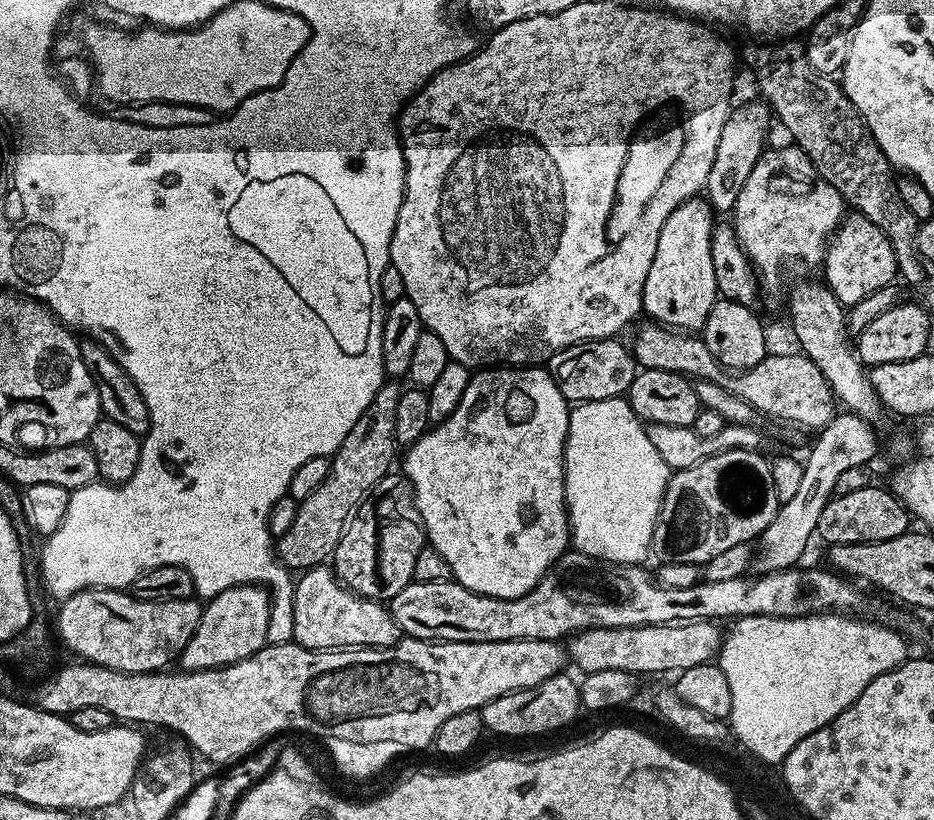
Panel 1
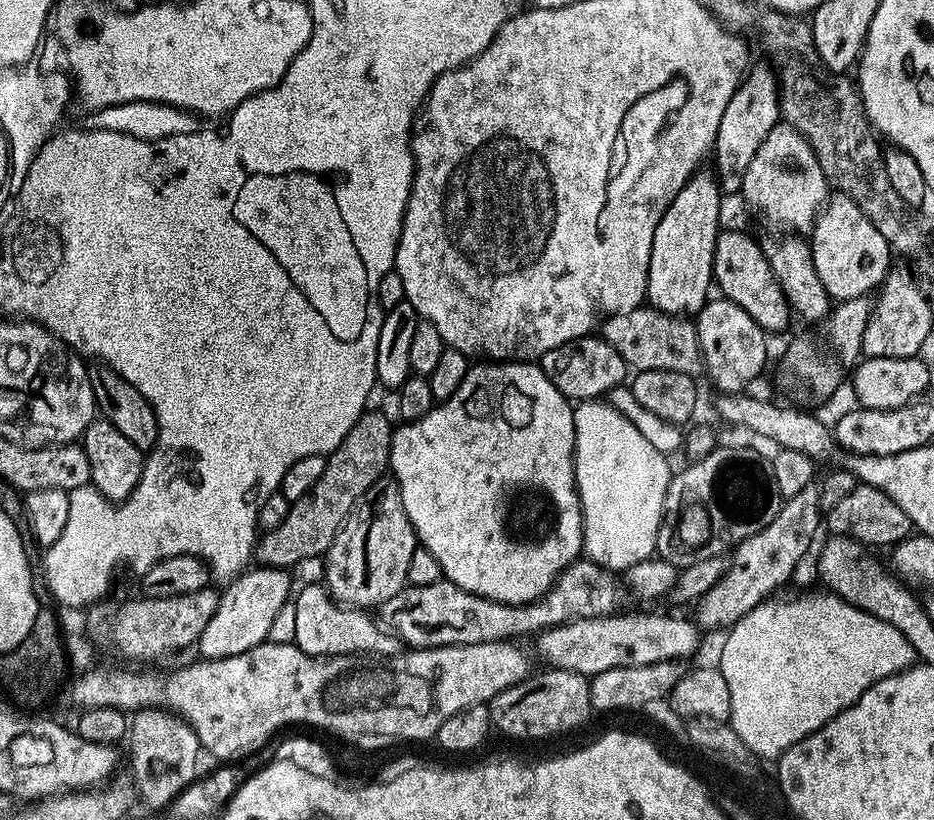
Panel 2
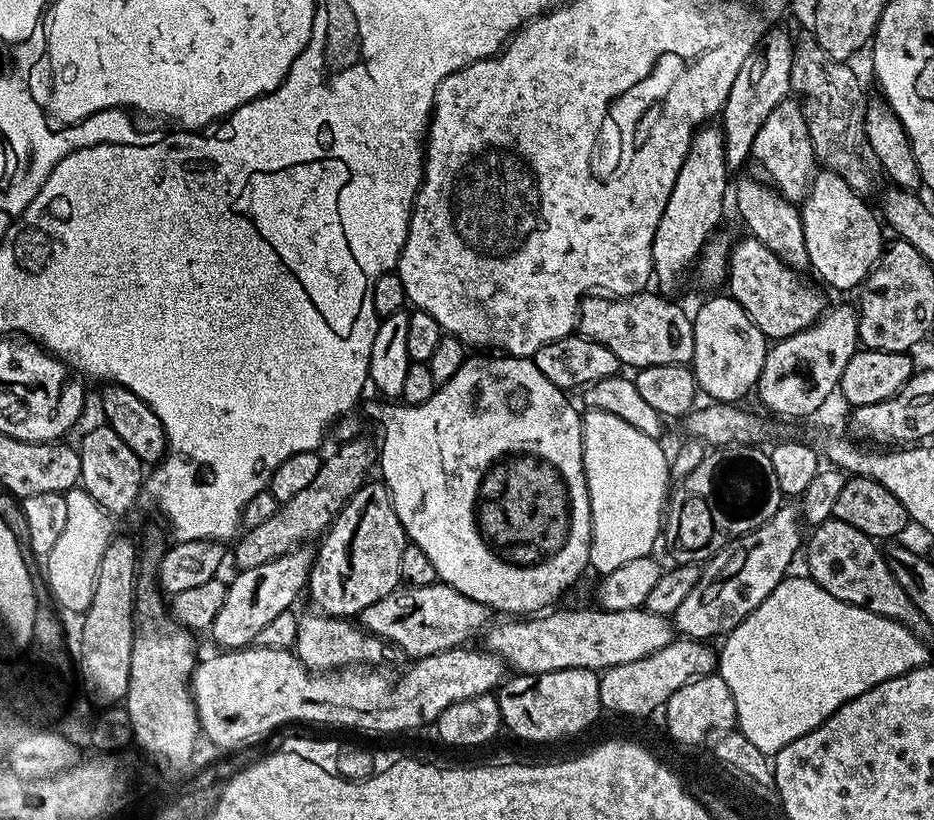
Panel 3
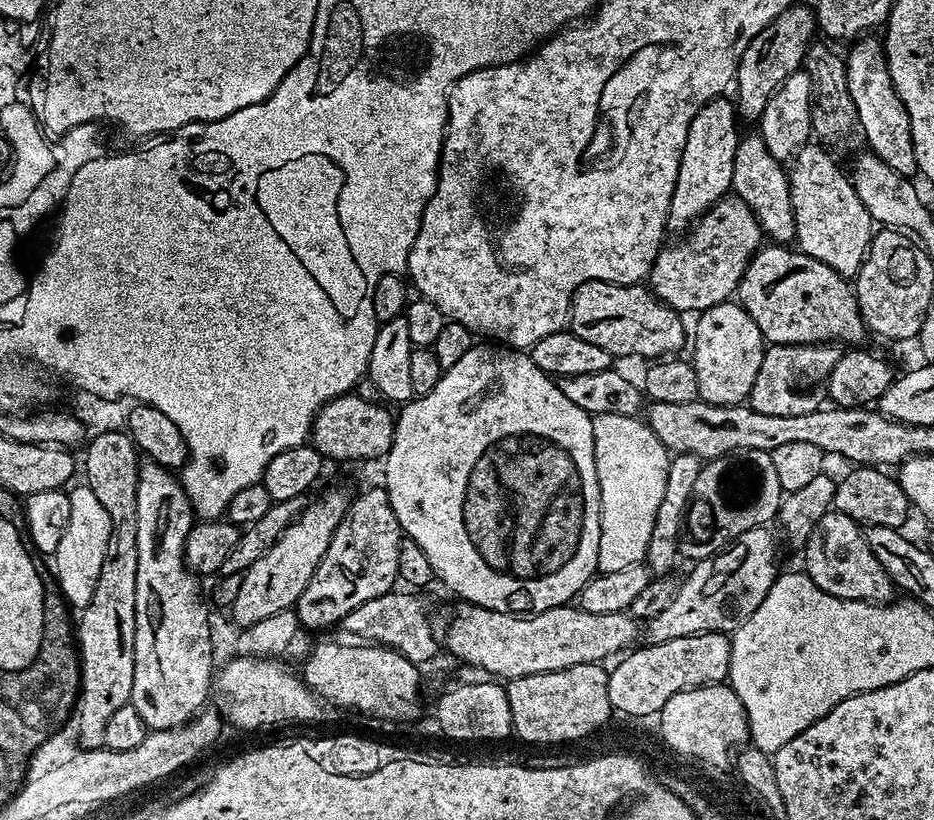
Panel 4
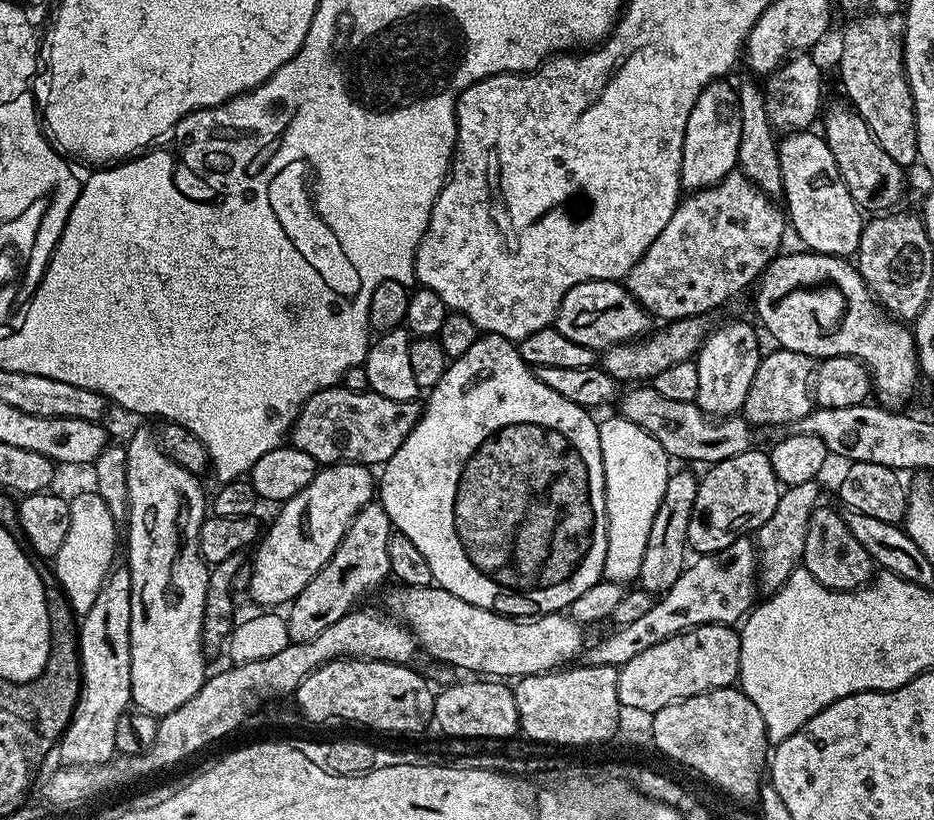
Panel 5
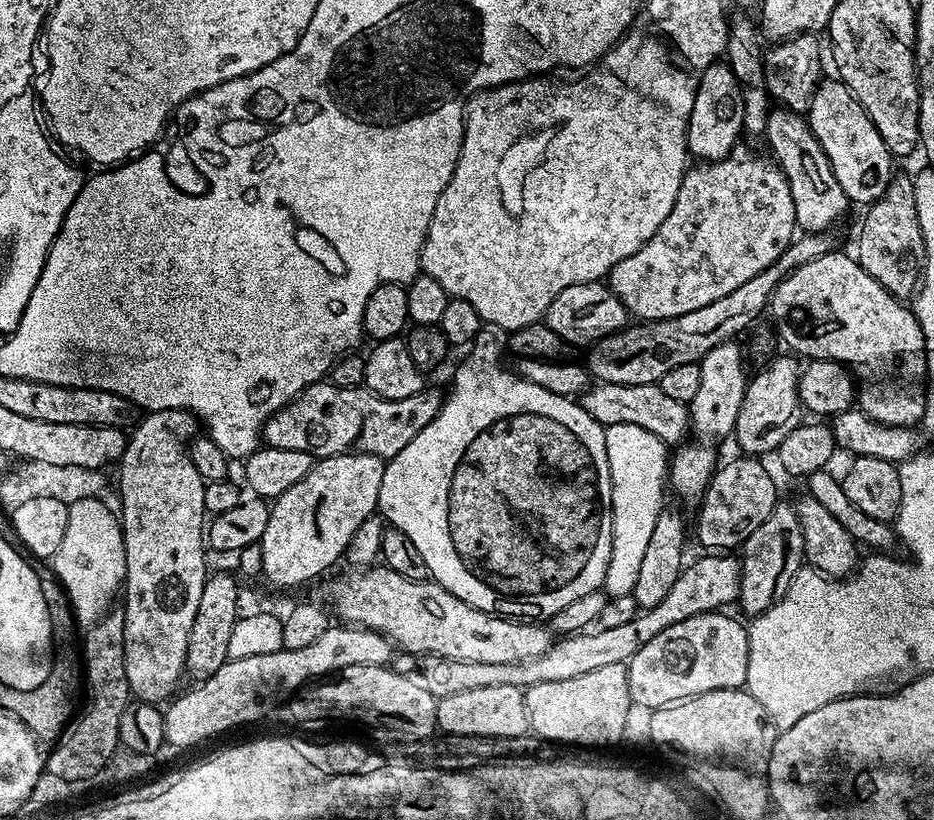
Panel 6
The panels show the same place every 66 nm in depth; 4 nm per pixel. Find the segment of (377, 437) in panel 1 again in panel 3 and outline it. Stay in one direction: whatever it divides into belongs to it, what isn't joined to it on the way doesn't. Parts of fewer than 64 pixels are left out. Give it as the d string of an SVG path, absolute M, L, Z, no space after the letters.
M357 438L341 443L340 449L329 460L327 457L321 463L318 475L315 476L314 482L310 482L310 486L306 486L306 490L301 490L296 497L283 501L280 509L269 521L247 529L235 541L237 569L243 570L253 568L255 564L274 562L307 545L309 543L307 540L316 542L323 537L324 533L332 527L341 510L348 505L353 494L369 483L368 471L371 468L373 471L377 467L377 445L364 439Z

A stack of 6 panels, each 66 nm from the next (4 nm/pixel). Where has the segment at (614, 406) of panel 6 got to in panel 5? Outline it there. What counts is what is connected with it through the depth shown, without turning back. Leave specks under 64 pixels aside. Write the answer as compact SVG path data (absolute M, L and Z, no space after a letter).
M648 384L631 388L634 389L621 395L619 413L650 433L671 459L706 462L705 464L711 466L733 457L734 454L749 451L750 425L743 415L737 414L713 420L701 411L695 401L690 403L671 401Z

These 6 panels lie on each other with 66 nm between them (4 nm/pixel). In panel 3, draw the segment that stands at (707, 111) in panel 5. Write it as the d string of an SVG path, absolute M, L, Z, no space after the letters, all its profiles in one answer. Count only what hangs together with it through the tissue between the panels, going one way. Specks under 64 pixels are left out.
M723 127L696 129L690 150L682 162L682 170L678 170L678 178L674 182L674 190L670 190L670 198L666 202L666 210L658 222L658 230L654 234L652 247L652 271L655 279L660 279L659 291L672 294L680 284L680 275L691 269L700 259L704 245L712 239L717 231L716 223L724 212L724 195L729 195L730 169L726 162Z

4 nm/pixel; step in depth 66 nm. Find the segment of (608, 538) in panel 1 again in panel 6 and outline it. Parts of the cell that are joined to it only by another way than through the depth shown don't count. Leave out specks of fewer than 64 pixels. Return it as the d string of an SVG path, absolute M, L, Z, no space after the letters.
M610 425L605 427L604 437L606 438L606 458L610 462L610 478L612 479L612 545L610 546L610 566L606 566L603 591L608 596L630 596L636 590L638 573L642 567L642 557L646 555L646 546L650 542L650 534L654 531L654 522L658 522L658 514L666 504L666 501L664 501L664 488L666 492L666 477L670 467L670 452L663 441L638 425Z

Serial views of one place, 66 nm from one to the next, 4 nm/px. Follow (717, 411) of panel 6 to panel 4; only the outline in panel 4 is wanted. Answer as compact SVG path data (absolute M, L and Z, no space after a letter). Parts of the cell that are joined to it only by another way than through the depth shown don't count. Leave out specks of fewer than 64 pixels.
M725 302L699 313L696 341L690 363L698 374L699 399L710 404L744 404L752 393L758 366L766 351L766 341L754 318L736 302Z

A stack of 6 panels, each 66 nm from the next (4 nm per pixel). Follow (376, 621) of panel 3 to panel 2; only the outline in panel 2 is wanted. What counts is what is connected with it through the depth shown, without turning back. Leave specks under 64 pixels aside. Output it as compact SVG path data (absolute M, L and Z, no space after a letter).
M577 558L560 573L548 591L539 600L529 604L503 604L475 596L462 590L445 578L430 586L406 586L394 598L379 605L379 619L409 649L441 648L459 644L485 644L486 642L512 642L516 636L535 637L546 628L569 624L572 620L585 620L599 616L611 616L621 611L625 589L618 581L617 573L595 564L587 558Z

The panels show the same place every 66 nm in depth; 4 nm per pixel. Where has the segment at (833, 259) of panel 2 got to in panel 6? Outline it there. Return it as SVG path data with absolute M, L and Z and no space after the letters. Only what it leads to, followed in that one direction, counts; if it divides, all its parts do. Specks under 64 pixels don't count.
M773 107L768 113L763 139L768 140L772 151L771 159L779 164L786 182L790 186L790 198L794 198L796 226L801 233L827 232L844 216L850 202L830 170L830 162L818 146L818 138L810 130L807 119L801 113L790 112L787 108Z

